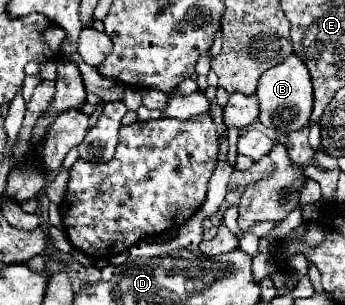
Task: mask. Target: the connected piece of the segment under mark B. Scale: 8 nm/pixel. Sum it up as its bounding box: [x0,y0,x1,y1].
[256,54,314,132]

